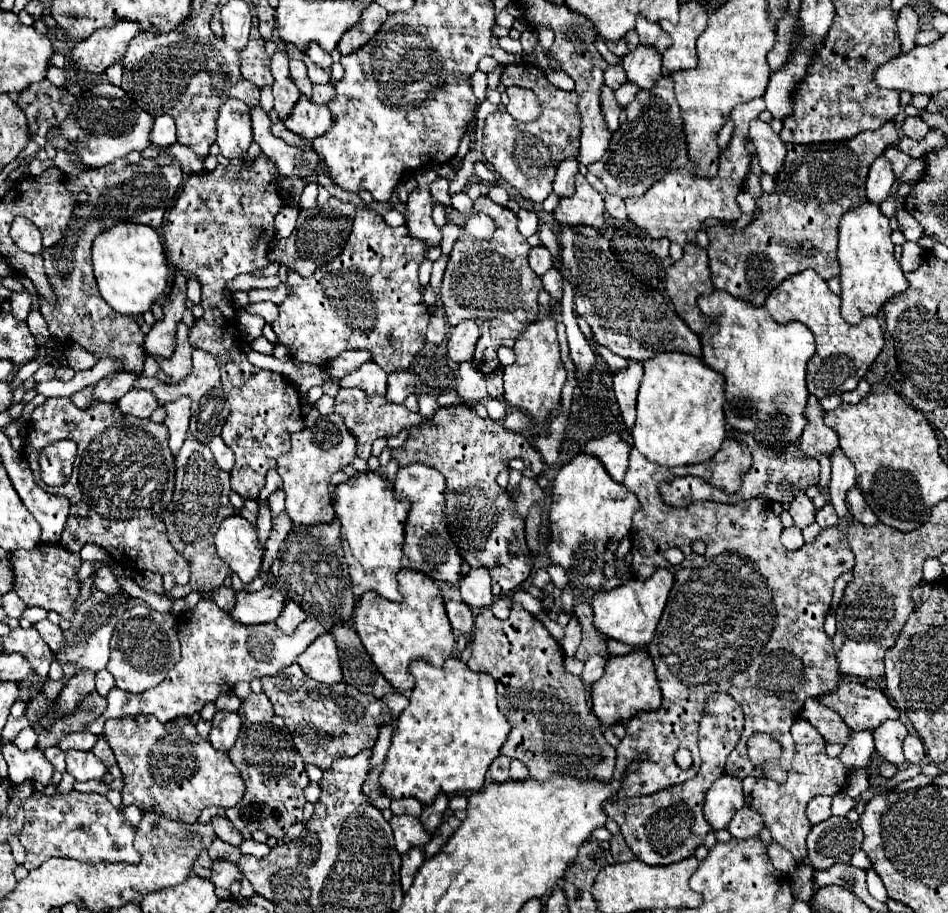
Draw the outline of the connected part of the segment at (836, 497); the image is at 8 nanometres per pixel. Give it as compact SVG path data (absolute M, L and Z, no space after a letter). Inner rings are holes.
M837 448L833 454L831 454L831 466L833 466L833 472L831 472L831 482L829 482L829 488L831 488L831 496L829 496L829 502L833 504L833 508L837 510L839 514L839 528L845 532L845 528L849 526L847 522L847 504L845 504L845 492L855 486L855 466L853 462L845 456L845 452L841 448Z

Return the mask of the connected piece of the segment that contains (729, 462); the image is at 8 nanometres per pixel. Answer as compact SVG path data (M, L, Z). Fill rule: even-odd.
M735 440L723 441L723 444L713 458L693 464L693 466L677 466L674 468L661 468L659 464L653 464L637 448L629 452L629 468L625 472L623 486L629 488L641 504L641 510L633 516L633 528L631 528L631 570L637 580L643 580L643 576L651 576L657 568L669 568L675 574L675 586L671 594L671 606L665 608L659 626L655 630L653 642L647 646L649 656L655 662L655 674L663 692L663 706L657 712L645 712L639 720L633 720L627 724L627 736L617 746L617 766L615 766L615 780L623 780L621 788L617 792L617 798L631 798L631 796L645 796L653 794L665 788L671 788L675 784L683 784L685 780L693 778L699 772L699 748L697 748L697 728L701 718L703 702L713 692L729 692L745 710L745 730L735 746L735 750L729 754L725 764L727 776L767 776L785 782L785 772L789 770L789 764L793 760L795 744L789 734L791 724L801 714L801 704L809 696L825 696L829 692L837 690L839 682L839 670L837 660L833 656L831 640L823 630L823 622L827 616L827 610L831 606L833 596L833 584L835 580L853 568L853 552L849 548L849 542L845 540L845 534L839 528L827 528L821 530L815 544L803 546L803 550L787 550L779 536L783 530L781 520L771 510L771 506L761 500L753 498L749 502L741 504L722 504L713 501L695 501L685 508L669 508L659 492L657 484L671 480L673 476L683 476L681 472L697 472L699 478L707 480L715 488L723 490L725 494L735 494L741 488L741 478L751 468L751 456L745 444L737 444ZM701 538L707 544L705 556L697 556L691 552L691 542ZM671 546L681 548L685 554L685 560L679 566L671 566L663 552ZM753 734L769 734L781 744L781 760L773 764L753 766L747 756L747 740ZM677 748L689 748L693 754L693 766L689 770L681 770L673 758ZM643 758L643 764L635 772L623 774L625 768L633 762Z

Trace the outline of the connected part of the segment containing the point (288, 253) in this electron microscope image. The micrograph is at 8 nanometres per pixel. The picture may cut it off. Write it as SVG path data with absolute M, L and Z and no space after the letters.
M333 196L323 206L299 210L297 228L293 230L293 236L289 236L289 238L275 236L273 242L269 244L269 252L267 252L269 262L279 262L279 264L285 264L291 270L299 272L301 276L311 276L317 266L327 264L329 260L333 260L341 254L341 250L347 244L351 226L353 226L353 216L355 216L355 206L349 202L341 202Z

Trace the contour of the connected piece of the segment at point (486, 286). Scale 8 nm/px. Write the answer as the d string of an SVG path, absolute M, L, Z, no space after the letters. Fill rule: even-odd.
M481 196L479 200L475 200L473 210L469 214L461 214L453 208L447 208L447 218L453 220L459 228L463 228L465 222L477 212L483 212L489 218L493 218L497 230L487 240L463 234L455 242L439 290L447 322L451 326L457 326L469 318L477 322L481 336L475 346L473 364L479 372L493 374L501 370L501 364L497 360L497 348L513 346L515 340L525 332L525 328L537 320L539 314L537 296L541 292L541 280L529 268L527 256L531 246L527 238L517 232L517 222L515 222L517 216L509 208L495 204L489 196Z

